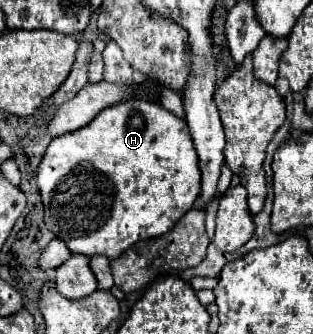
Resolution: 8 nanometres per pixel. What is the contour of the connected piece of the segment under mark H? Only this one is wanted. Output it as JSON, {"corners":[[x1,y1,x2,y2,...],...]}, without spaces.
{"corners":[[130,99,100,111,86,127,54,137,38,167,38,187,48,229,72,253,118,259,130,245,170,231,200,195,198,155,184,119,158,103]]}

